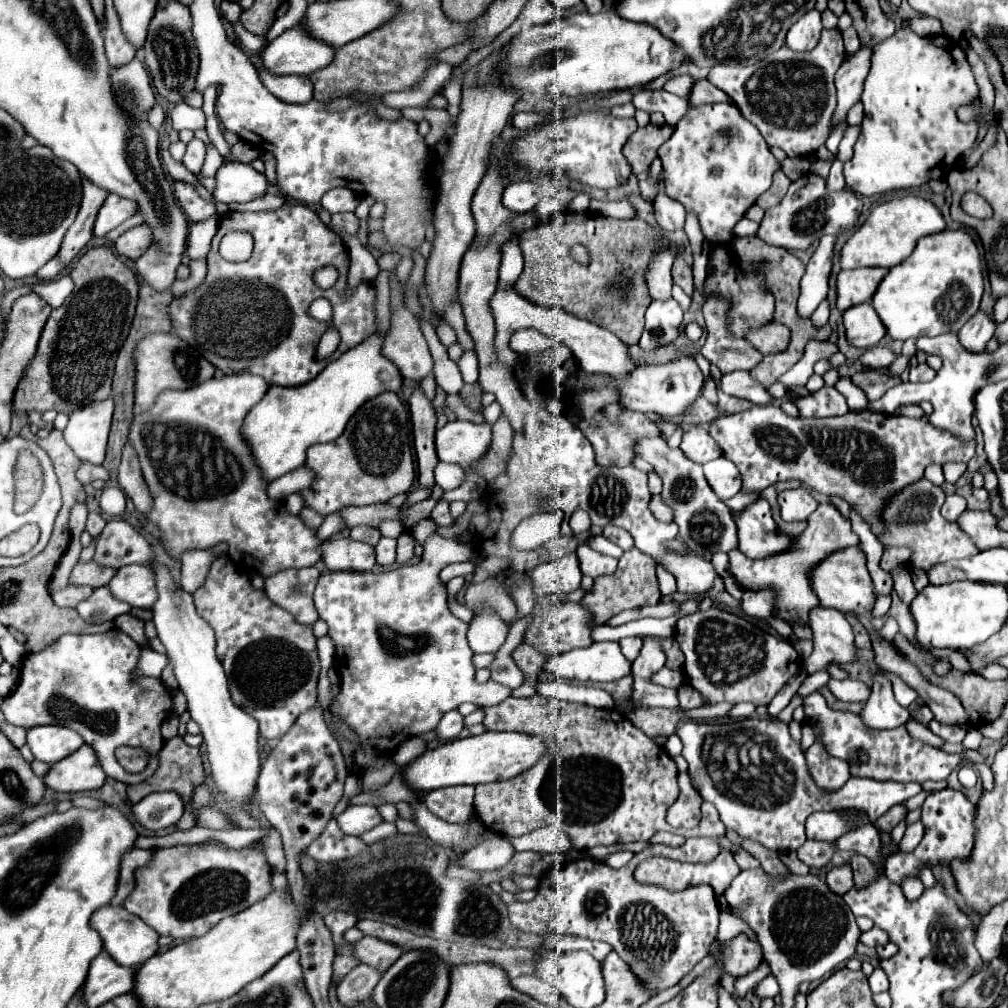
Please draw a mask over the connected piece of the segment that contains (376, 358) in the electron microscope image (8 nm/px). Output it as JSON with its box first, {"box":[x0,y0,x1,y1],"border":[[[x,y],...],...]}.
{"box":[241,334,403,482],"border":[[[371,334],[359,346],[347,350],[347,354],[341,354],[335,362],[331,362],[309,384],[295,388],[271,386],[261,402],[251,408],[243,422],[241,434],[251,448],[251,454],[255,454],[257,468],[261,468],[261,476],[267,482],[301,468],[309,446],[337,440],[345,430],[347,420],[363,402],[385,390],[401,390],[403,376],[395,364],[381,354],[381,344],[383,336]]]}

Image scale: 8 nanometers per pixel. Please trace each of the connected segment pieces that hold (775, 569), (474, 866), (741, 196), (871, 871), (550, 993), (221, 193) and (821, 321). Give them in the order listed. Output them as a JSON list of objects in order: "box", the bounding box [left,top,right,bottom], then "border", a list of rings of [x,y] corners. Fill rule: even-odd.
[{"box":[731,504,859,626],"border":[[[819,504],[819,508],[807,518],[807,528],[799,536],[795,536],[795,548],[791,548],[791,552],[783,552],[783,556],[769,556],[767,560],[751,560],[743,556],[743,552],[731,550],[731,576],[743,590],[771,588],[775,592],[773,614],[789,624],[795,622],[809,626],[807,616],[811,608],[819,606],[815,592],[811,592],[811,568],[819,564],[819,560],[831,556],[831,552],[857,544],[859,538],[853,534],[851,522],[843,518],[833,504]]]},{"box":[457,836,515,872],"border":[[[489,836],[479,846],[465,852],[457,860],[457,864],[471,868],[471,870],[479,870],[479,872],[481,870],[497,870],[497,868],[505,866],[513,854],[515,854],[515,850],[511,848],[509,840],[505,840],[501,836]]]},{"box":[659,104,779,244],"border":[[[733,104],[693,106],[675,126],[673,136],[659,148],[663,190],[693,212],[705,240],[725,244],[733,240],[735,224],[771,186],[779,162],[769,152],[761,132],[741,116]]]},{"box":[849,854,875,888],"border":[[[855,854],[855,856],[851,856],[851,862],[849,862],[849,864],[851,864],[851,868],[853,868],[855,886],[857,886],[857,888],[861,888],[863,884],[871,882],[871,878],[875,878],[875,866],[873,866],[867,858]]]},{"box":[511,976,559,1006],"border":[[[519,976],[511,980],[511,986],[517,988],[519,992],[525,992],[527,996],[549,1004],[549,1006],[557,1006],[559,1004],[559,992],[555,988],[551,988],[547,982],[543,982],[537,976]]]},{"box":[213,162,267,202],"border":[[[223,162],[215,174],[213,200],[215,202],[249,202],[255,196],[265,194],[267,178],[249,164]]]},{"box":[811,300,829,328],"border":[[[823,300],[823,302],[819,304],[819,308],[813,312],[811,322],[813,322],[813,326],[815,326],[815,328],[821,328],[821,326],[825,326],[825,324],[827,324],[827,320],[829,320],[829,302],[827,302],[827,300]]]}]

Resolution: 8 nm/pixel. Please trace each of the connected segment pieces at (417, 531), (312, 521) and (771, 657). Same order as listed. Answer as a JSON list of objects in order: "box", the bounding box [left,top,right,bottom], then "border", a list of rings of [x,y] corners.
[{"box":[409,520,439,544],"border":[[[421,520],[417,526],[413,526],[409,532],[411,532],[411,536],[419,542],[419,544],[425,544],[429,538],[431,538],[431,534],[437,534],[437,530],[439,530],[439,526],[433,522],[433,520]]]},{"box":[299,508,321,530],"border":[[[303,508],[299,516],[301,516],[301,520],[303,520],[309,528],[315,528],[315,530],[317,530],[317,528],[321,526],[321,516],[317,516],[317,514],[315,514],[313,510],[309,510],[309,508]]]},{"box":[675,608,801,706],"border":[[[717,608],[681,618],[677,622],[675,640],[685,654],[683,670],[687,684],[695,688],[709,706],[719,702],[751,702],[755,706],[769,704],[801,666],[799,654],[789,642],[769,634],[745,618],[739,620],[737,616]]]}]

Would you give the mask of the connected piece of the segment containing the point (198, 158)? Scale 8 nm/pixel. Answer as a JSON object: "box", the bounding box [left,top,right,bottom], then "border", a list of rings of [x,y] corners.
{"box":[183,138,205,174],"border":[[[193,138],[189,144],[187,144],[187,152],[183,156],[183,164],[187,166],[187,170],[191,170],[193,174],[199,174],[201,172],[201,166],[203,166],[203,160],[205,160],[205,144],[197,138]]]}

